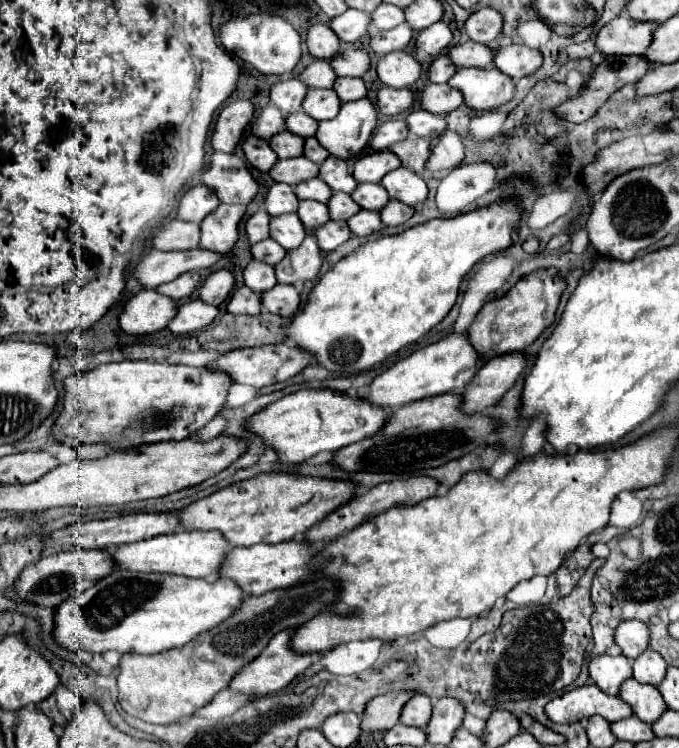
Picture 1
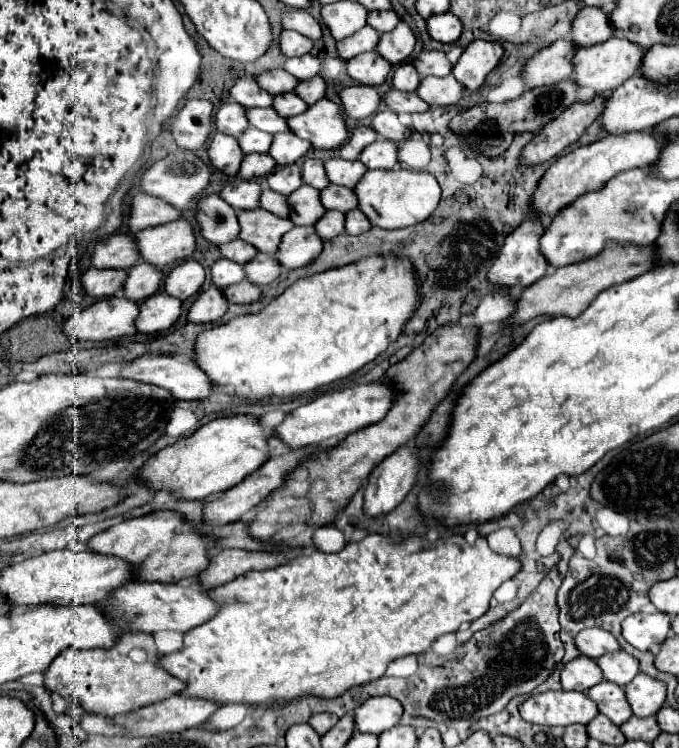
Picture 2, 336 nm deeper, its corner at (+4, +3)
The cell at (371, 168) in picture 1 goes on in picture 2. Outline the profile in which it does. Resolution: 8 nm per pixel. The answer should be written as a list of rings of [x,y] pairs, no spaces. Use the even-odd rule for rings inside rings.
[[[335,157],[335,159],[325,161],[325,171],[333,185],[345,185],[353,189],[367,169],[365,165],[361,165],[361,161],[345,161],[345,159]]]

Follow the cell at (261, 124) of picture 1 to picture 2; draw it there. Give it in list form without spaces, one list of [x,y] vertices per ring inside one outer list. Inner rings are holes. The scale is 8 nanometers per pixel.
[[[231,101],[223,103],[219,107],[219,113],[215,113],[215,117],[213,117],[213,125],[217,131],[237,139],[249,127],[247,117],[245,117],[245,107],[231,103]]]

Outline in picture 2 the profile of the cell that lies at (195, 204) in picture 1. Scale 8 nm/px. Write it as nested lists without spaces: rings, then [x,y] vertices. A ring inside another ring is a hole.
[[[137,193],[131,201],[131,215],[129,215],[129,229],[141,231],[153,225],[163,225],[169,221],[179,219],[179,209],[165,203],[163,199],[157,199],[147,193]]]

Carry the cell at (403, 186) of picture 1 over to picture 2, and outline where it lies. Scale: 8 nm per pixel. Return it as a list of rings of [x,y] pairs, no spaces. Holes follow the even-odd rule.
[[[409,169],[367,171],[353,191],[361,213],[365,213],[369,223],[379,229],[403,229],[429,219],[441,197],[441,187],[431,173],[417,173]]]

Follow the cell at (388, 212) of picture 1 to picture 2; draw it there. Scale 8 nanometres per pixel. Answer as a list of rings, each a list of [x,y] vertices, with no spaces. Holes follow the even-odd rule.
[[[353,209],[353,211],[349,211],[345,215],[345,231],[349,235],[361,235],[361,233],[365,233],[369,229],[371,229],[371,225],[369,225],[369,221],[365,219],[365,215],[359,209]]]

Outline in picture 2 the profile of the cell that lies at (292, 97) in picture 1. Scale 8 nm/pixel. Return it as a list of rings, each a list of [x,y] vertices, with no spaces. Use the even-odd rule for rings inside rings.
[[[241,77],[231,87],[231,101],[243,105],[243,107],[271,107],[273,95],[263,91],[253,77]]]

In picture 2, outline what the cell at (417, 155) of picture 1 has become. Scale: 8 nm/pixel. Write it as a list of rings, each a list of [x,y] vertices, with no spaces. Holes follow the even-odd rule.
[[[377,139],[361,151],[359,161],[367,169],[395,169],[397,165],[397,143]]]

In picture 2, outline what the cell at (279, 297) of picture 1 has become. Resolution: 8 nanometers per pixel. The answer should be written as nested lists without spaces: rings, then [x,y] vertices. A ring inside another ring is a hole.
[[[241,281],[241,283],[237,283],[237,285],[225,287],[223,293],[225,293],[225,299],[229,299],[231,303],[245,303],[245,305],[249,305],[249,303],[259,301],[259,297],[261,297],[261,287],[251,285],[249,281]]]

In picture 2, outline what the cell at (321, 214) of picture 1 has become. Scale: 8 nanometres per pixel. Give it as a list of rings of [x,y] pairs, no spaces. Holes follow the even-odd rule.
[[[263,189],[261,193],[261,207],[271,211],[277,217],[289,217],[289,205],[287,205],[287,197],[273,193],[271,189]]]

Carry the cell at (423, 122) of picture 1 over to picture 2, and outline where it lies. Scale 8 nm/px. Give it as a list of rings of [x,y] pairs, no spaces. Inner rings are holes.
[[[389,109],[375,113],[375,117],[371,119],[371,127],[373,127],[373,131],[377,131],[381,137],[391,139],[391,141],[395,141],[395,143],[405,141],[403,137],[411,137],[411,131],[409,131],[405,125],[401,125],[399,119],[397,119],[397,115],[395,115],[393,111],[389,111]]]

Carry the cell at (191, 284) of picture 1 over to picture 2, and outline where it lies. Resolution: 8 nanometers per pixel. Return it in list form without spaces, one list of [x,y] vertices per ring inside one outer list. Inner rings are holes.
[[[145,261],[135,263],[131,269],[127,269],[127,279],[123,283],[123,297],[141,303],[157,293],[161,281],[163,281],[163,273],[155,265],[149,265]]]

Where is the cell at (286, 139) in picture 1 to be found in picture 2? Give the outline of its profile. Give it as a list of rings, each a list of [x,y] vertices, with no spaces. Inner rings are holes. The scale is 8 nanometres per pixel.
[[[249,127],[237,141],[241,143],[243,153],[267,153],[269,145],[273,141],[273,135]]]

